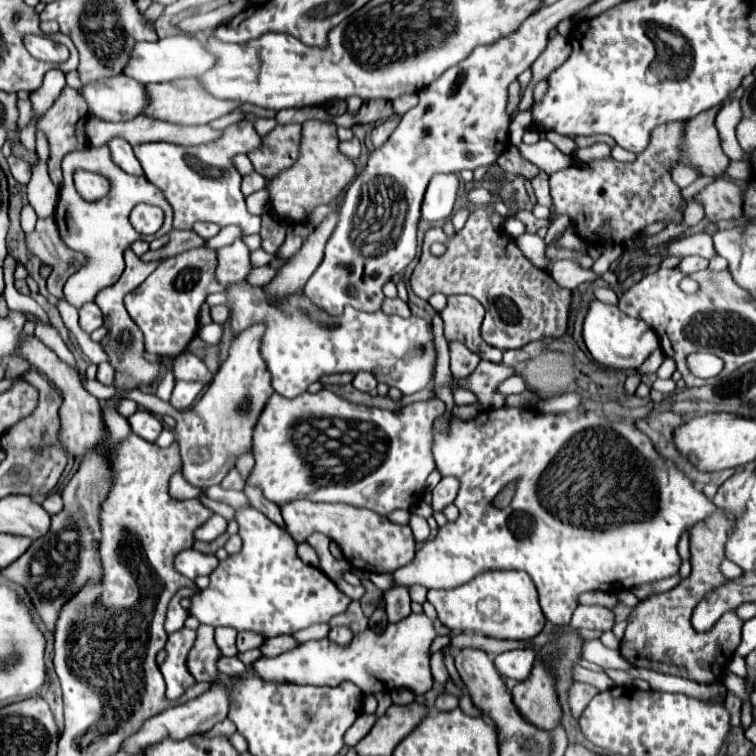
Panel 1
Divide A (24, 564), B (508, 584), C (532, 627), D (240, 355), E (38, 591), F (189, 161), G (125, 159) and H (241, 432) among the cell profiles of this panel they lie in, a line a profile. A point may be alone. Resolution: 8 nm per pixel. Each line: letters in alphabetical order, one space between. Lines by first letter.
A E
B C
D H
F
G

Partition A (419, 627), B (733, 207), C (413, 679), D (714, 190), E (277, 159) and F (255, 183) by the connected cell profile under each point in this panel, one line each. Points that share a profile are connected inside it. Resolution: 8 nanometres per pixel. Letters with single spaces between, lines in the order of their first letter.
A C
B D
E
F

